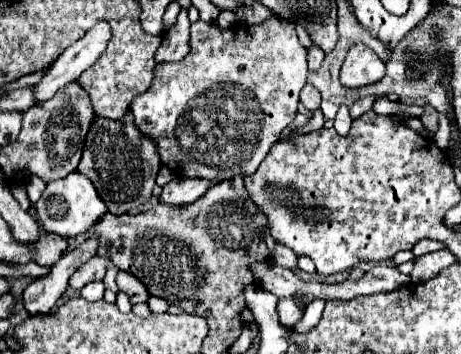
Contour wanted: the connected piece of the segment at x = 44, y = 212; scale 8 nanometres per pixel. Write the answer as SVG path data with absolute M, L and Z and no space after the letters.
M70 172L66 178L48 182L46 190L42 192L40 200L34 206L36 206L38 220L44 226L44 230L54 232L64 238L86 232L106 212L106 204L98 198L94 184L80 172Z

